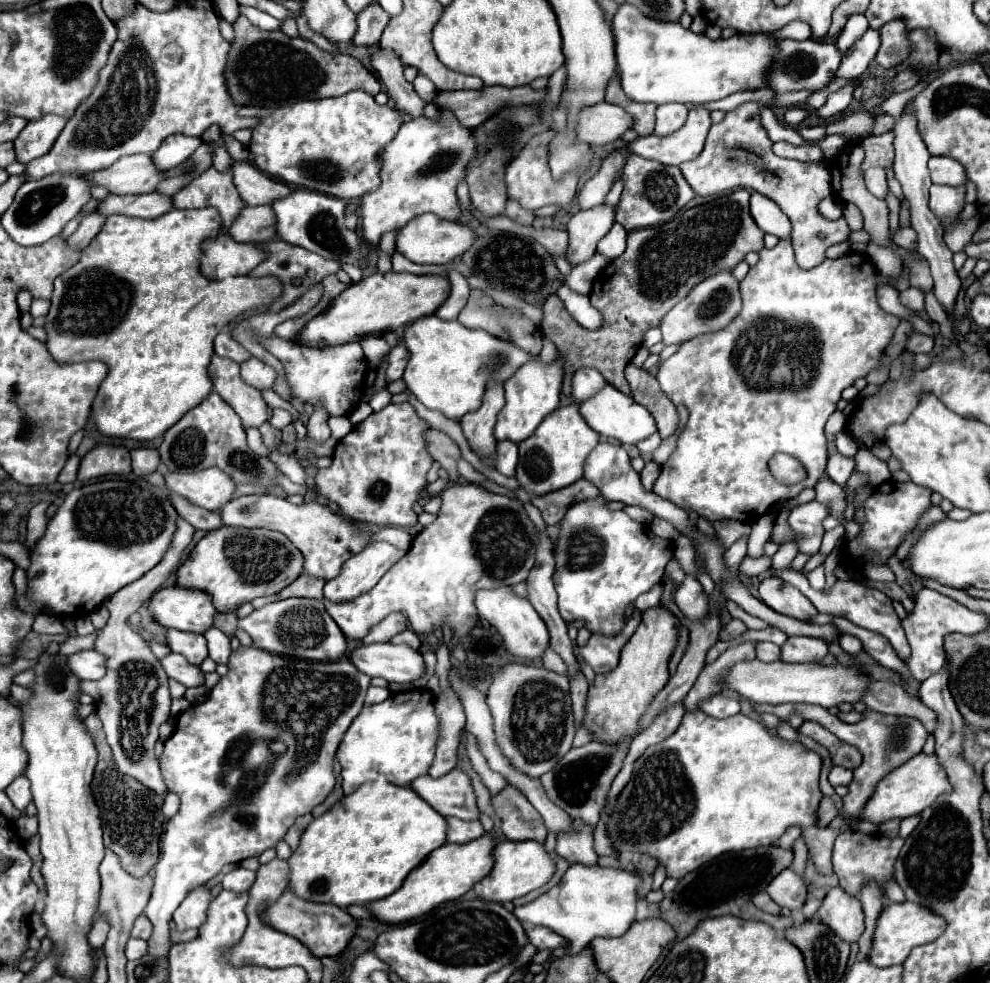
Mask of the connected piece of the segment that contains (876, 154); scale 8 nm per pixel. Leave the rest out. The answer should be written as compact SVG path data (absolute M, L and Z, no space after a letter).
M893 133L883 135L869 135L861 141L865 147L865 169L871 167L893 167Z

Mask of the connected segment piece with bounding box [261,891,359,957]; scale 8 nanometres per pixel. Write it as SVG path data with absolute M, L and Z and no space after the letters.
M285 891L277 903L273 903L269 909L265 909L261 913L261 917L265 919L265 923L269 923L271 927L285 931L297 939L301 939L309 949L313 949L313 953L317 957L335 957L339 953L345 951L345 947L349 945L349 941L353 939L359 923L341 907L333 907L331 903L305 903L303 899L293 899L293 895L289 895L289 891Z

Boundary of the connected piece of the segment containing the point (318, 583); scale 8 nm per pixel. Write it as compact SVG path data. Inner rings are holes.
M301 575L297 577L289 587L285 587L281 593L275 593L275 595L269 595L269 597L261 597L261 599L255 599L251 605L255 609L261 609L263 605L267 603L273 603L273 601L281 601L281 599L289 599L289 597L309 597L309 599L321 599L321 591L323 591L323 585L325 581L317 579L317 577L311 577L311 575Z

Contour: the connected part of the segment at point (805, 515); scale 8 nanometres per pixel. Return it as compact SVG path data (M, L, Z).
M817 501L805 503L795 507L789 513L789 525L793 531L801 533L803 537L797 541L798 551L805 555L815 555L821 547L823 539L823 519L829 515L829 507Z

